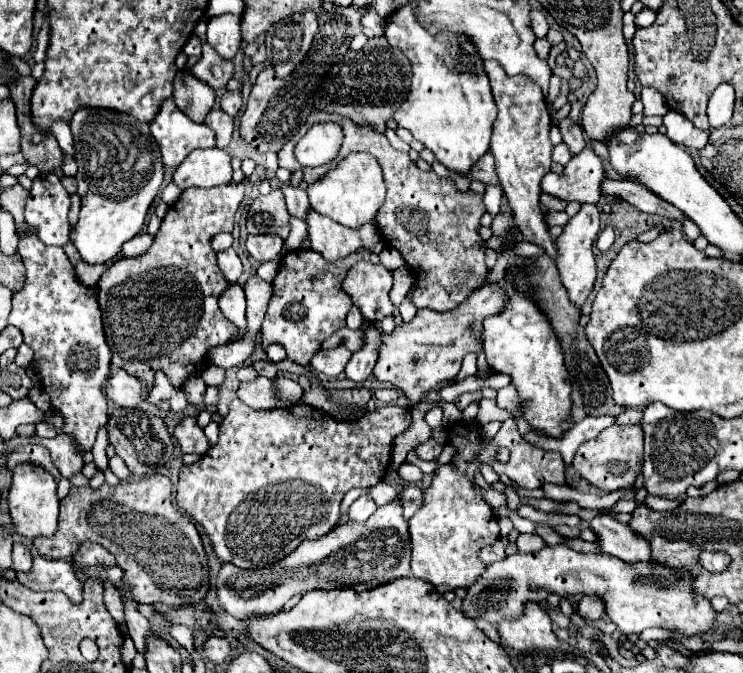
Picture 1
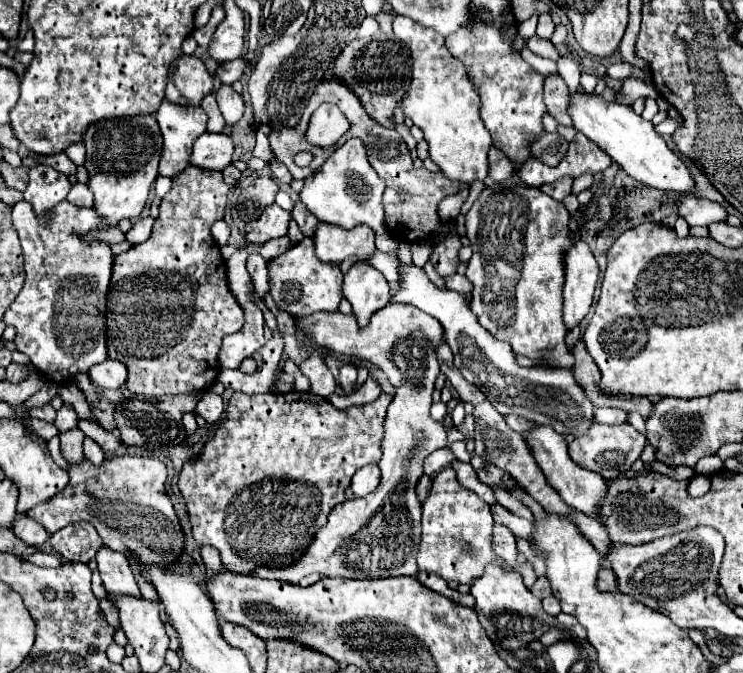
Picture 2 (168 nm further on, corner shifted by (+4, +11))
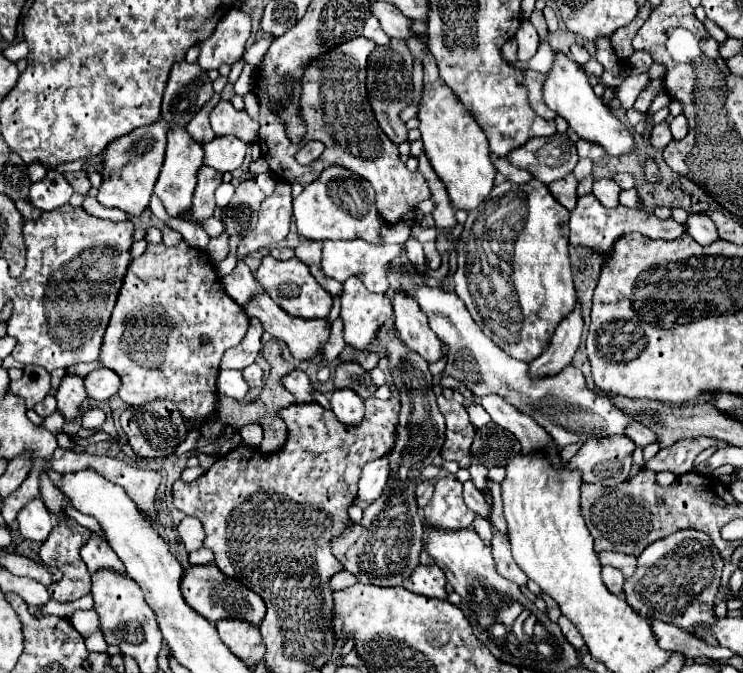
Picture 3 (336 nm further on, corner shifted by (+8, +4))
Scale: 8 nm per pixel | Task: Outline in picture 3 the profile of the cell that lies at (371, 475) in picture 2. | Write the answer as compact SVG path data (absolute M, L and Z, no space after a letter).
M385 458L367 462L363 466L363 470L361 470L357 500L361 500L361 502L377 500L381 496L385 484L387 484L387 476L389 476L389 468L387 468L387 460Z

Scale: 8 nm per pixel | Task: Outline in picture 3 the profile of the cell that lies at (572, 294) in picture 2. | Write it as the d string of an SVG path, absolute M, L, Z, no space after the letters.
M577 300L575 308L555 328L549 348L529 364L529 372L533 376L547 376L571 364L571 358L581 340L581 332L583 332L583 314L581 304Z

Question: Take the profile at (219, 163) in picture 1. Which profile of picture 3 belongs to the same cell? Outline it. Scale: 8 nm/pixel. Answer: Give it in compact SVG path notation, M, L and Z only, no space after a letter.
M219 136L203 144L203 164L217 172L233 172L243 164L247 146L235 136Z

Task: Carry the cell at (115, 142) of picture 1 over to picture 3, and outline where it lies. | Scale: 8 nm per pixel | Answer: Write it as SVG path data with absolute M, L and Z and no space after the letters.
M157 120L149 126L141 126L121 138L115 138L103 150L103 184L99 186L97 200L105 208L119 208L129 216L139 216L147 206L153 194L153 186L161 172L163 152L165 152L165 136L169 124L165 120Z

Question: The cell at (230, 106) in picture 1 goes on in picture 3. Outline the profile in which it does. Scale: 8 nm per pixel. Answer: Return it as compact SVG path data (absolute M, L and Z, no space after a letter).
M219 100L211 110L211 126L217 136L237 136L243 142L257 142L259 124L245 110L237 110L229 100Z

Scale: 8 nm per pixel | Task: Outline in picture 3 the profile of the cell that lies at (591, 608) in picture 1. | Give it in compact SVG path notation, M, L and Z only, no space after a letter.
M605 566L603 568L603 584L607 586L609 592L613 592L613 594L619 596L621 594L623 580L625 580L625 576L617 568L611 568L611 566Z

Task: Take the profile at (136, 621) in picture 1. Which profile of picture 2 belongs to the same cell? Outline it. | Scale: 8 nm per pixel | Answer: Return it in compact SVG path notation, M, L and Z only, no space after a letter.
M103 545L95 557L97 569L101 573L103 585L109 593L123 593L123 595L133 595L139 597L139 587L133 579L133 573L129 569L129 561L123 553L109 549Z

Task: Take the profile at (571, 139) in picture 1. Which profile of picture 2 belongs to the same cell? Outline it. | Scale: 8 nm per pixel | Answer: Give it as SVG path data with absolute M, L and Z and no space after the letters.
M547 75L545 77L545 105L547 113L559 123L559 125L571 125L571 117L567 113L567 95L569 89L561 75Z

